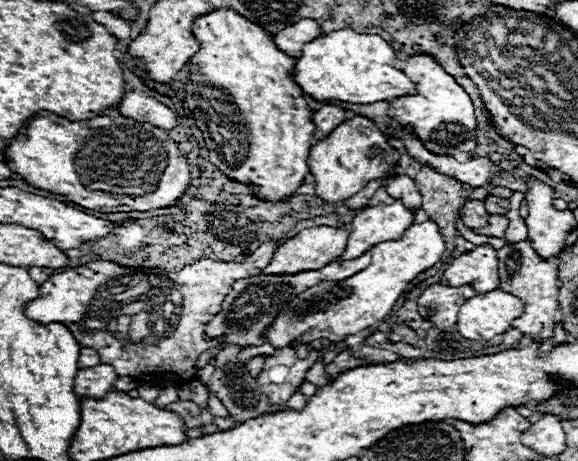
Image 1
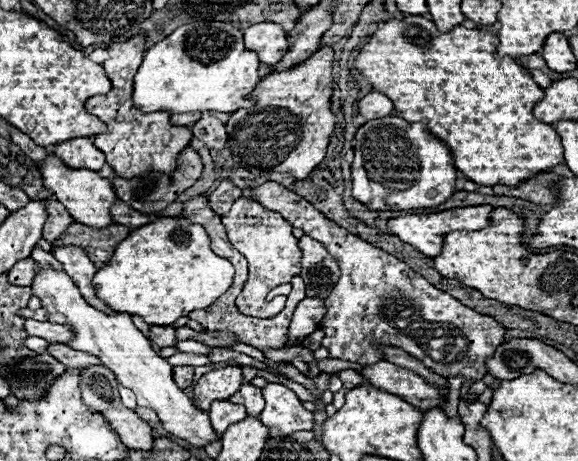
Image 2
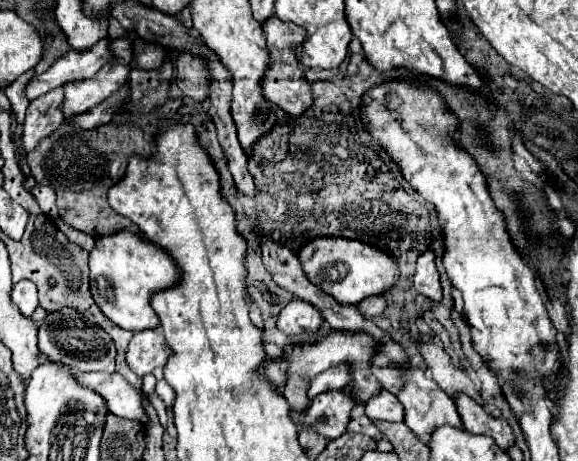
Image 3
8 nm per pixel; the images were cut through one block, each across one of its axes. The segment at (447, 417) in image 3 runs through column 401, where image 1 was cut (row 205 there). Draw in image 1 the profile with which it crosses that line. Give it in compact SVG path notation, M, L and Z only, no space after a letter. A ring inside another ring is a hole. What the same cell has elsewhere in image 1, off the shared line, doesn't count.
M394 202L390 206L372 206L352 220L352 232L346 244L346 250L334 260L350 260L358 258L358 254L364 254L372 246L386 242L386 240L398 240L402 232L414 222L414 214L402 206L402 202Z

